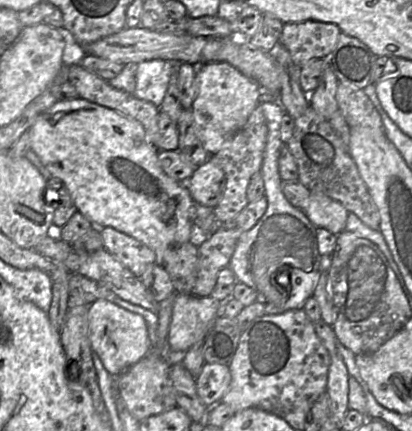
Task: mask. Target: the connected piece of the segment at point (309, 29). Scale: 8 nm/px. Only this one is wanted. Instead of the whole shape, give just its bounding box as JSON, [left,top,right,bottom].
[279,20,341,67]

